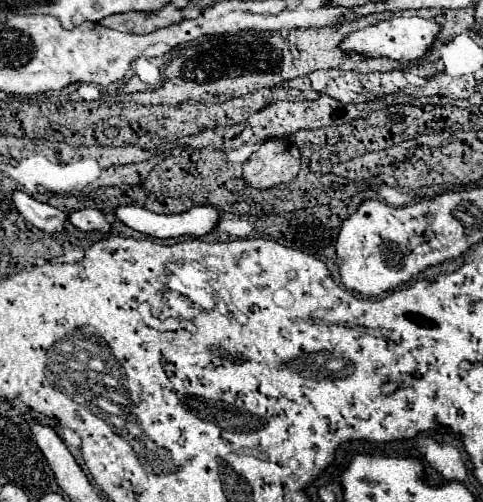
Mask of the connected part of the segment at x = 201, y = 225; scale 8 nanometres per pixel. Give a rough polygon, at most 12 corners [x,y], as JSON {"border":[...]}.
{"border":[[211,205],[179,215],[117,207],[127,227],[157,239],[203,237],[219,223]]}

